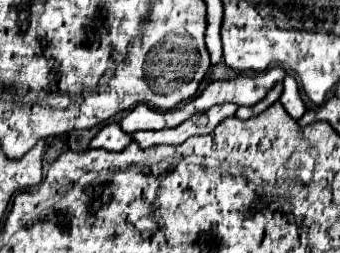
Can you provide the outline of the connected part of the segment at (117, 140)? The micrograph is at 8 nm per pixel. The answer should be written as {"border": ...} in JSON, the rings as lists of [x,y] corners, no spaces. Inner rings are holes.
{"border":[[[119,123],[105,125],[89,143],[87,149],[105,149],[105,151],[123,151],[131,143],[131,137],[121,131]]]}

